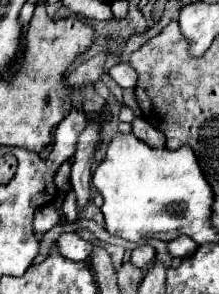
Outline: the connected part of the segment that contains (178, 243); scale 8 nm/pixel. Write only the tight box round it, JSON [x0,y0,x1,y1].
[169,237,197,257]

